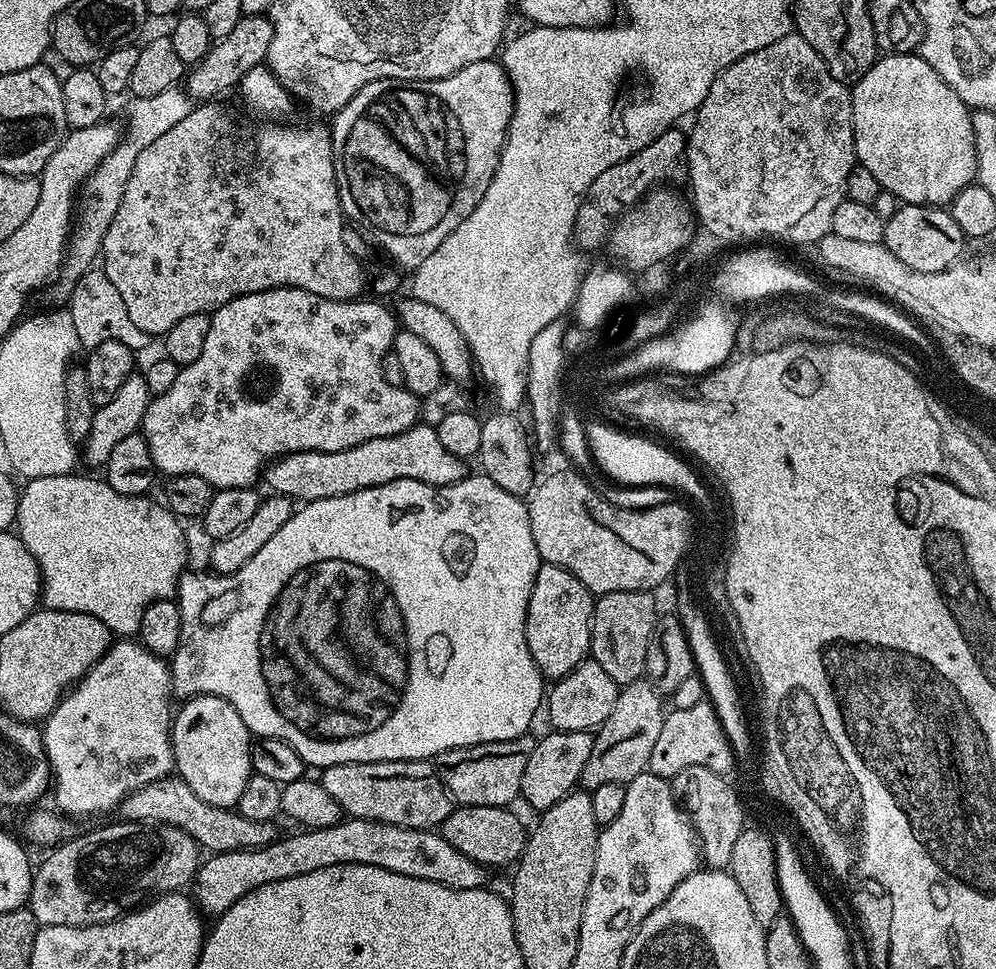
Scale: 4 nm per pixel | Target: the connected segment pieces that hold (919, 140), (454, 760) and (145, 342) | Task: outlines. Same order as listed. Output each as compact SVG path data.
M884 54L877 59L876 65L871 68L865 76L855 81L852 93L852 125L854 126L854 142L856 143L856 159L859 164L866 166L874 178L878 178L881 189L889 192L897 201L906 204L930 204L933 206L948 206L966 185L973 183L976 177L976 152L974 126L972 115L967 104L945 80L926 62L919 54Z
M525 734L506 742L486 742L446 750L441 756L435 757L436 774L444 783L444 791L457 805L502 808L511 805L511 800L520 796L522 774L526 774L526 762L530 762L536 742L535 735Z
M93 268L81 276L68 299L68 309L74 321L74 328L78 332L80 345L85 349L97 348L106 341L118 341L133 352L139 352L154 342L154 338L148 332L134 326L122 296L103 269Z

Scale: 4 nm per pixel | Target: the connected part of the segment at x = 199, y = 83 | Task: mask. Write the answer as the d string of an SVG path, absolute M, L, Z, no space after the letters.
M267 15L244 16L226 38L215 41L211 50L187 73L186 91L193 101L212 102L227 88L235 89L246 73L267 61L274 26Z

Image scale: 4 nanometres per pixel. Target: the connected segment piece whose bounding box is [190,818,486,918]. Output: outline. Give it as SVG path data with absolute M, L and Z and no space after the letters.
M344 818L334 826L297 832L300 832L297 836L285 835L265 848L209 855L196 869L190 885L190 895L196 907L209 917L219 918L230 906L234 906L234 902L255 888L270 882L282 882L286 878L298 878L298 874L310 874L310 870L343 864L378 866L382 870L394 870L394 874L406 874L406 878L422 878L426 882L438 882L454 890L474 890L486 884L484 865L462 854L462 850L454 850L454 846L450 846L450 842L446 842L446 838L436 830Z

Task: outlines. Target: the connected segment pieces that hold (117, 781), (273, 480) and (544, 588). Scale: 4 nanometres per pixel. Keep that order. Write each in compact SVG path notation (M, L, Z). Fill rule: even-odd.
M120 638L113 642L106 650L106 654L102 654L100 661L86 675L81 676L76 681L71 691L61 699L60 703L56 705L56 709L43 721L44 753L48 759L50 769L50 792L51 795L56 795L57 805L55 804L55 807L68 818L73 818L72 816L92 816L95 812L108 812L111 808L113 811L134 790L138 790L155 780L162 780L165 776L173 775L176 763L172 753L171 731L174 719L174 704L172 708L172 700L174 701L172 673L165 657L156 656L136 638Z
M423 422L402 434L390 438L370 438L358 446L350 446L337 452L291 452L279 456L265 467L263 483L268 483L267 491L277 496L289 496L294 502L338 498L382 486L395 480L417 480L427 484L453 484L464 479L465 461L454 456L438 442L435 427Z
M541 563L526 614L526 646L540 673L549 681L561 680L589 655L592 647L594 593L562 566Z

